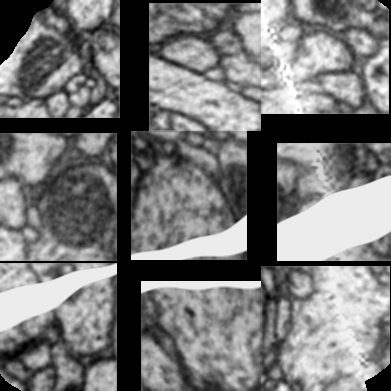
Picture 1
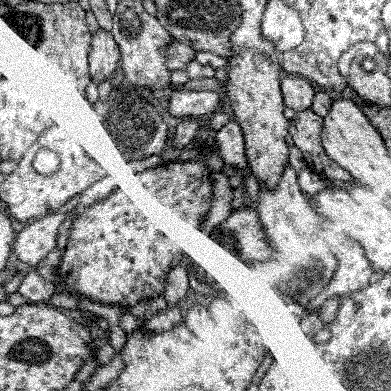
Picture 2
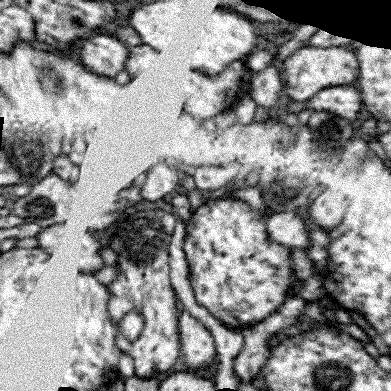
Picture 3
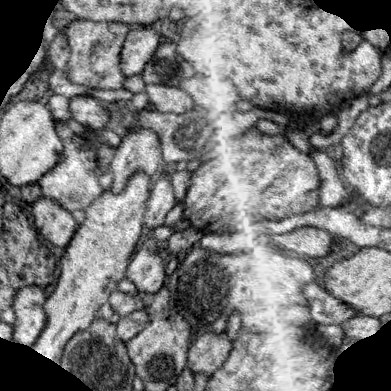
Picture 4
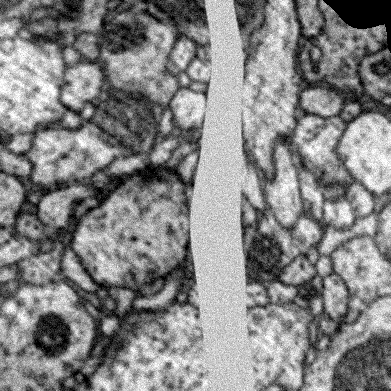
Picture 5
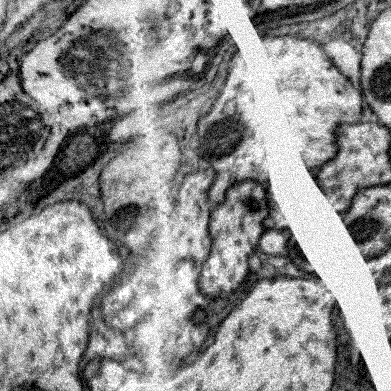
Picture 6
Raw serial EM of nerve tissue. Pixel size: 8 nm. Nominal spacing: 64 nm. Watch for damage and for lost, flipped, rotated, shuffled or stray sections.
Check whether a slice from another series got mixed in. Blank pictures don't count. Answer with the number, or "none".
6

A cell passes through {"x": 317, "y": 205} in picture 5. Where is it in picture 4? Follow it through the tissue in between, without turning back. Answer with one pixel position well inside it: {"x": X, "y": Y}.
{"x": 105, "y": 152}

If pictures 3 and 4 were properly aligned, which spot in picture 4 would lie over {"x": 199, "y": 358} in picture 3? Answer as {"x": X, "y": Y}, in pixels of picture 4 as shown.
{"x": 332, "y": 250}

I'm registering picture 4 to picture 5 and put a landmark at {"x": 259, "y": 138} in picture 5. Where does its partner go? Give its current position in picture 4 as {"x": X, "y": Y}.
{"x": 129, "y": 218}

